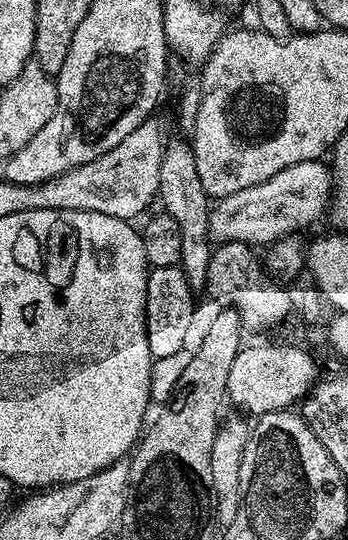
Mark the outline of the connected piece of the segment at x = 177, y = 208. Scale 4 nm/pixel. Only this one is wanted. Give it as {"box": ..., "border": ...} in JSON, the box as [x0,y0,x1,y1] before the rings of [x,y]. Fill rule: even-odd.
{"box":[160,138,214,293],"border":[[[169,138],[164,145],[162,169],[160,170],[160,193],[163,214],[174,217],[180,234],[179,266],[186,273],[186,281],[193,292],[200,293],[207,288],[206,269],[210,269],[210,257],[214,250],[213,240],[208,233],[210,213],[213,204],[206,189],[202,189],[202,177],[198,177],[198,165],[189,142]]]}

